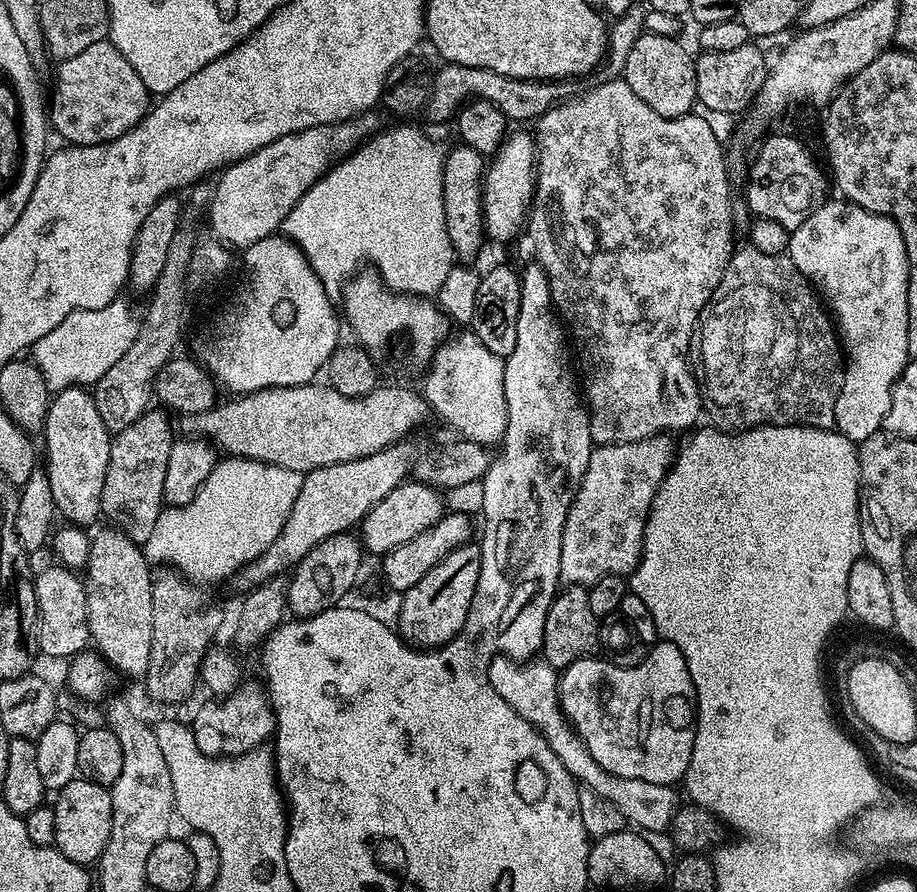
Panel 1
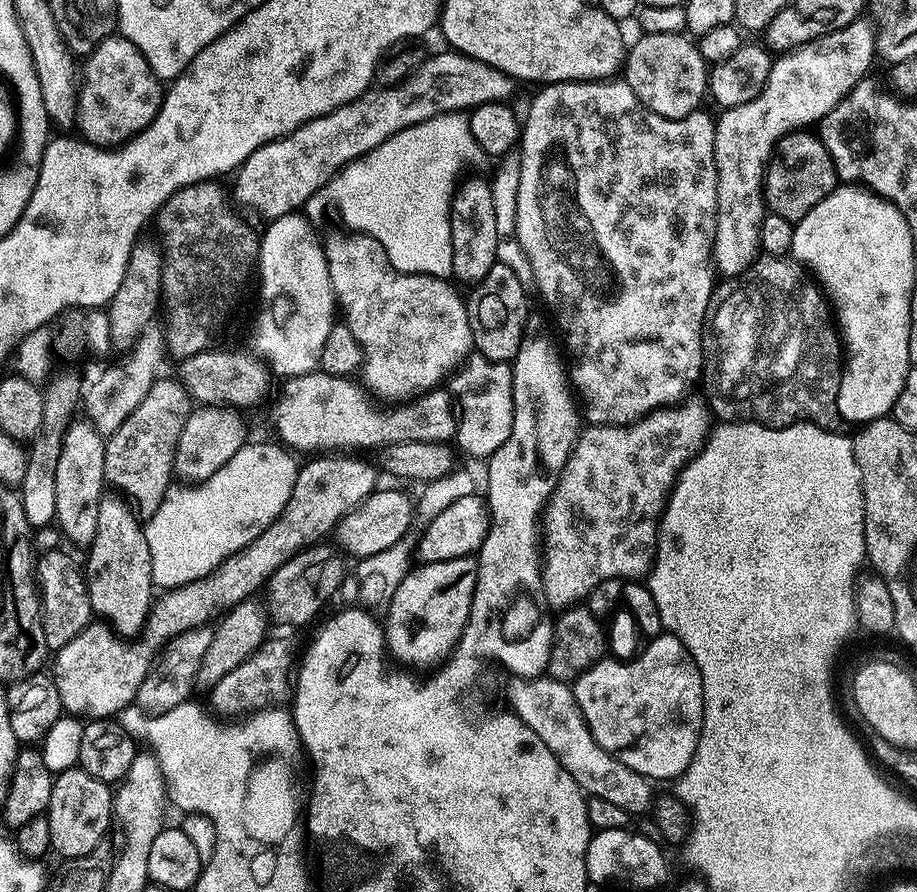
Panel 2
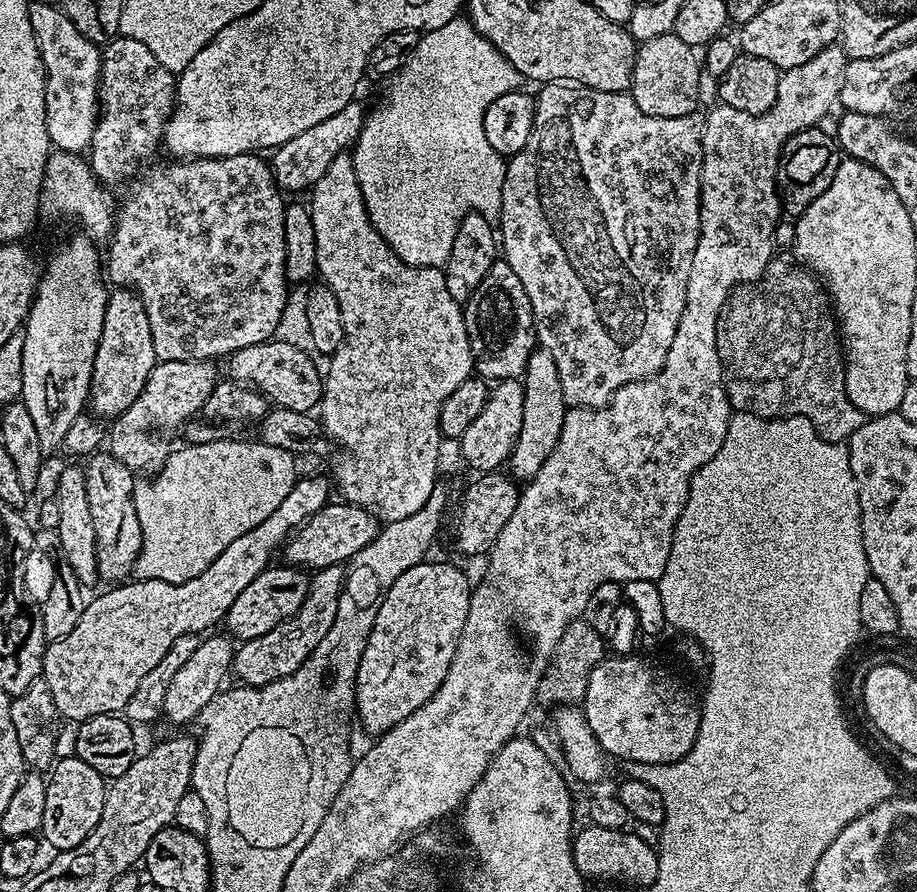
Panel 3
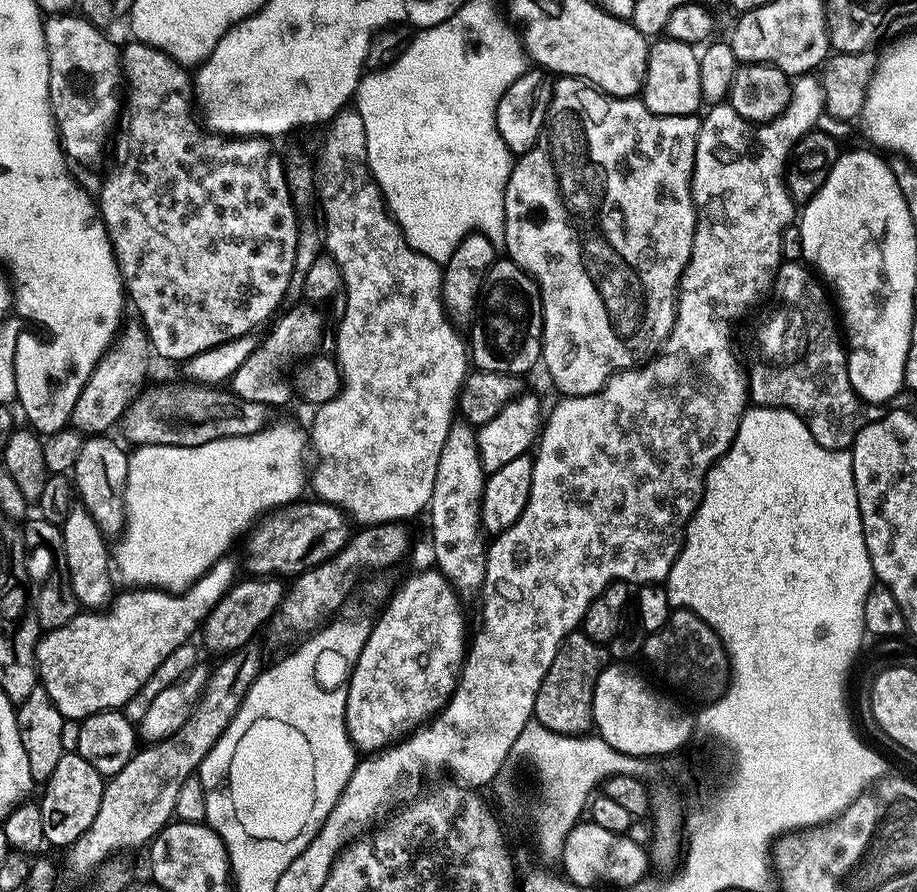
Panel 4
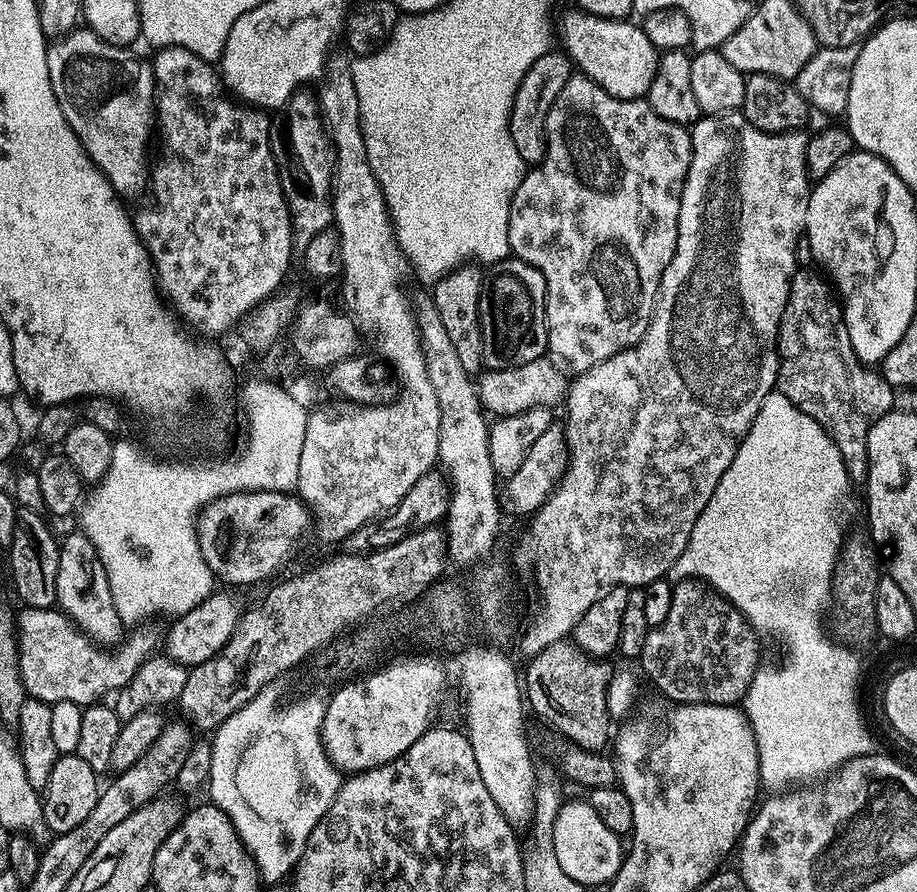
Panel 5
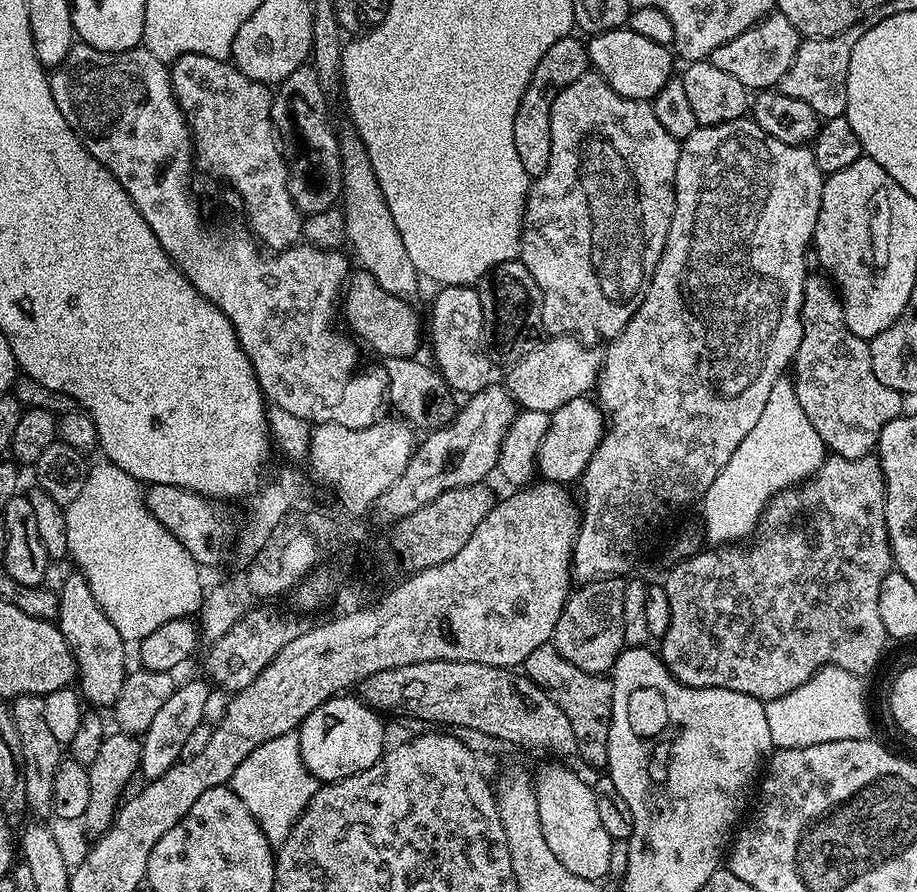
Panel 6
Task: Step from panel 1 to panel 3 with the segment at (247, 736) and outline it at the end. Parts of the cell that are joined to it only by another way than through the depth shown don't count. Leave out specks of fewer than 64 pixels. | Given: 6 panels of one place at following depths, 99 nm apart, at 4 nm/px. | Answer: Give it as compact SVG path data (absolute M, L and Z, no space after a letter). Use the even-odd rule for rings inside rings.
M335 564L329 568L321 568L308 581L308 593L302 606L290 618L286 618L274 630L262 634L253 640L245 640L235 649L231 671L244 686L260 688L263 684L274 682L278 678L286 678L294 674L314 654L314 646L326 638L330 626L334 626L334 618L338 618L338 597L344 589L346 568L343 564Z

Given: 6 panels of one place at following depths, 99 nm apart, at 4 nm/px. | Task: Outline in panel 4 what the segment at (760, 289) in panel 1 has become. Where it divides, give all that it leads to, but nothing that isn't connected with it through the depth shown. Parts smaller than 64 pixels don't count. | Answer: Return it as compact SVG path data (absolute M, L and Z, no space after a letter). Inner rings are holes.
M784 262L776 272L770 296L771 300L773 299L772 313L765 318L764 325L756 336L756 361L753 362L752 368L750 364L747 369L751 403L761 408L785 408L799 413L803 413L804 407L808 407L808 428L812 437L823 448L835 452L851 449L852 439L861 427L862 419L860 420L859 414L856 413L857 394L850 386L848 354L842 339L842 328L825 285L817 279L811 267L800 262Z

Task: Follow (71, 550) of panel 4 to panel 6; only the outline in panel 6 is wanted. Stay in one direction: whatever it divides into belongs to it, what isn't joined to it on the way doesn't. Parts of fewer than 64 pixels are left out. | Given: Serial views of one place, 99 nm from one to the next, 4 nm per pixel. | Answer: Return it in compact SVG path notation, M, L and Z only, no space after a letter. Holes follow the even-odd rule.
M83 574L75 575L66 577L64 585L58 588L58 627L70 646L72 657L76 659L78 688L83 699L87 703L89 700L92 703L89 705L97 709L111 709L124 685L126 641L117 621L98 606L88 579Z

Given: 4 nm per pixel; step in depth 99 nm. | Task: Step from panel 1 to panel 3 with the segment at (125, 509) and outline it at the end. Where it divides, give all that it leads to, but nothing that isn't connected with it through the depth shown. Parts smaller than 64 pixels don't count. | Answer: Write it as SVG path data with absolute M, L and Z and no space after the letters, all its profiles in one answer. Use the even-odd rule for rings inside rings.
M212 360L159 361L134 405L115 417L113 428L109 429L108 450L112 456L133 472L152 474L159 471L167 460L169 447L163 432L177 431L203 409L206 398L213 392L220 378L215 364Z

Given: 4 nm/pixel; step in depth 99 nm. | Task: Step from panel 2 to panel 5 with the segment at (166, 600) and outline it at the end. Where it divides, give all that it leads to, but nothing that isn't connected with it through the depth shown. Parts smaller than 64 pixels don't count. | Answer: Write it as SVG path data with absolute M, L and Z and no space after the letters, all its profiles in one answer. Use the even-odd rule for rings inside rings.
M25 607L18 616L18 641L19 653L18 666L22 674L24 691L31 699L41 700L47 704L58 702L74 702L81 706L94 704L105 699L104 695L115 694L138 674L138 668L142 666L149 656L153 655L158 648L158 636L148 626L136 626L121 639L118 646L109 650L92 640L84 632L76 627L74 621L55 607L30 608Z

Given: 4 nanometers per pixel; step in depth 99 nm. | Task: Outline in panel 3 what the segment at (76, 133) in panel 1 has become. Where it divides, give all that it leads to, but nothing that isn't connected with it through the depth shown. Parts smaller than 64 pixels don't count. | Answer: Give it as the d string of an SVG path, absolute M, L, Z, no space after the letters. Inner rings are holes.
M117 35L116 39L109 40L107 44L103 45L100 58L100 114L96 117L96 125L94 126L94 134L92 135L90 145L90 153L92 152L92 156L90 155L92 172L102 184L113 186L112 184L120 184L123 180L128 180L131 176L138 175L140 167L142 167L156 151L158 153L161 151L164 131L168 125L169 118L172 117L172 107L176 105L176 82L177 77L173 72L166 70L166 66L162 66L162 62L158 62L158 58L154 58L154 54L150 54L150 49L147 46L142 46L142 42L138 42L129 36Z

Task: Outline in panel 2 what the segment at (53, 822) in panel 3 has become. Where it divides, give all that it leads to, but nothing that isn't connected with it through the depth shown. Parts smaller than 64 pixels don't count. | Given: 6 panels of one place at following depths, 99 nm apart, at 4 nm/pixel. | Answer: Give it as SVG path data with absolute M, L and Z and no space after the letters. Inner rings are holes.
M79 766L55 773L46 815L50 822L51 851L65 856L65 861L74 861L105 843L104 835L108 827L114 824L113 789L86 774Z

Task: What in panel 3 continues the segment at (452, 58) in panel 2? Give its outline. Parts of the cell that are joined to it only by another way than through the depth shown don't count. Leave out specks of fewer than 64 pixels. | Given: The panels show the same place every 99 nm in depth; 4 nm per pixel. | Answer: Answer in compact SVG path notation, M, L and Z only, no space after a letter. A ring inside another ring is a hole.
M359 102L347 104L338 114L326 118L326 122L318 122L318 126L310 126L310 130L302 130L298 138L290 138L290 142L281 144L271 153L272 176L276 185L285 193L300 192L311 189L313 184L326 174L326 168L338 154L348 152L360 138L360 133L366 128L366 108Z

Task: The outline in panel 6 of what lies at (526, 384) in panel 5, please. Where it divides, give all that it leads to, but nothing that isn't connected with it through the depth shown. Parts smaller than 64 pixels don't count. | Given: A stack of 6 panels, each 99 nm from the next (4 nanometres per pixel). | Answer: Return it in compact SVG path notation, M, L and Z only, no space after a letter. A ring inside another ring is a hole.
M554 336L545 339L543 342L537 344L534 350L530 350L530 354L526 354L517 364L511 365L507 369L507 395L523 411L538 410L539 412L549 414L557 412L562 406L566 406L566 402L574 402L574 398L588 396L591 393L591 388L593 391L597 387L602 363L601 353L599 351L596 353L592 348L595 347L589 346L585 341L574 336Z

